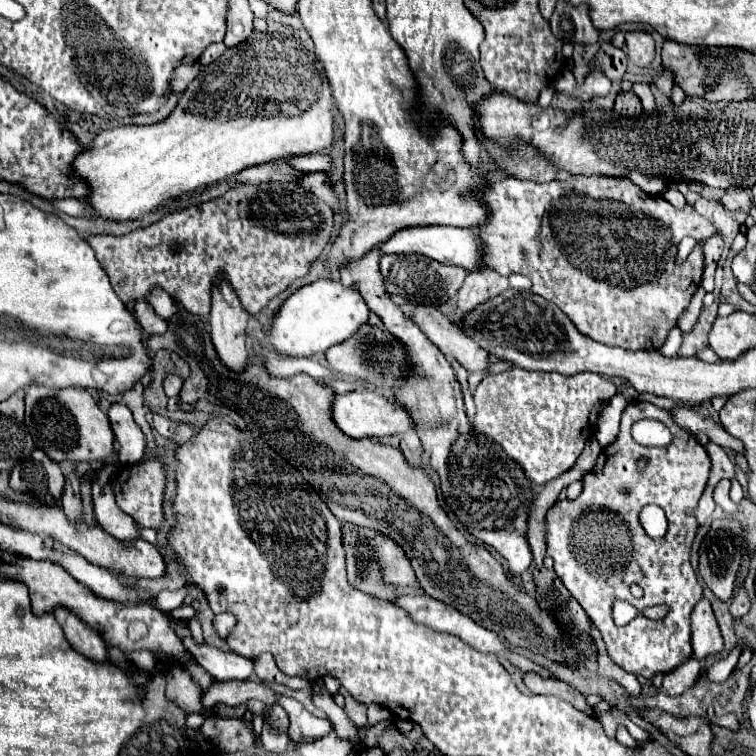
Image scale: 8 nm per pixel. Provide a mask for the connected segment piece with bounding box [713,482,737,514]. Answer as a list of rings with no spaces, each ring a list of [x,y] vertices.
[[[719,482],[715,486],[715,496],[713,498],[715,498],[715,504],[721,506],[727,514],[733,514],[737,510],[737,506],[729,498],[729,486],[731,486],[731,482]]]

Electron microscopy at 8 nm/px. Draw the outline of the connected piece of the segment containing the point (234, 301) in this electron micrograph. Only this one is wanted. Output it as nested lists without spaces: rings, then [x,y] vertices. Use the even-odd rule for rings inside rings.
[[[215,278],[213,286],[211,286],[211,314],[209,314],[207,322],[209,322],[209,332],[211,332],[219,358],[233,372],[241,372],[249,358],[247,348],[245,348],[247,320],[249,320],[249,314],[247,314],[247,310],[243,310],[241,302],[239,302],[233,286],[227,282],[227,278]]]

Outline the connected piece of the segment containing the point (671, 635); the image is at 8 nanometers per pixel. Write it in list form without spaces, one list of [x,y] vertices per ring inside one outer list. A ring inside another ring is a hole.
[[[631,402],[623,412],[619,438],[599,454],[593,470],[583,478],[583,492],[579,494],[579,498],[575,502],[559,500],[547,512],[547,530],[549,530],[547,556],[551,556],[555,560],[557,576],[561,578],[565,588],[573,594],[573,598],[583,606],[583,610],[589,614],[593,624],[601,630],[611,660],[615,664],[619,664],[623,670],[643,676],[647,680],[651,680],[655,674],[667,674],[691,658],[689,616],[691,616],[693,606],[703,598],[703,588],[697,584],[695,572],[689,564],[689,552],[691,552],[693,536],[699,526],[693,510],[697,508],[697,502],[699,502],[703,488],[707,484],[709,468],[711,468],[711,460],[709,460],[705,448],[699,444],[699,440],[691,432],[679,428],[671,420],[667,410],[647,404],[647,402]],[[641,418],[659,420],[671,430],[673,440],[671,440],[669,448],[647,448],[647,446],[639,446],[633,440],[631,426],[633,426],[633,422],[637,422]],[[639,458],[647,460],[645,470],[639,470]],[[645,504],[657,504],[665,510],[669,528],[663,538],[649,538],[645,534],[645,530],[641,528],[637,514]],[[631,584],[639,584],[643,588],[645,596],[633,598],[629,592]],[[617,598],[631,602],[637,610],[667,604],[669,614],[663,620],[649,620],[643,614],[639,614],[627,626],[615,626],[613,616],[611,616],[611,606],[613,606],[613,600],[617,600]]]

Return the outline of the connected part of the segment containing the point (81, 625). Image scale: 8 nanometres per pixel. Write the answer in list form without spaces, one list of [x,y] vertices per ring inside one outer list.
[[[57,606],[53,614],[55,614],[59,626],[63,628],[63,632],[65,632],[65,636],[71,642],[73,648],[81,650],[87,658],[91,658],[95,662],[101,662],[103,664],[107,660],[105,642],[77,614],[73,614],[71,610],[67,610],[65,606]]]

